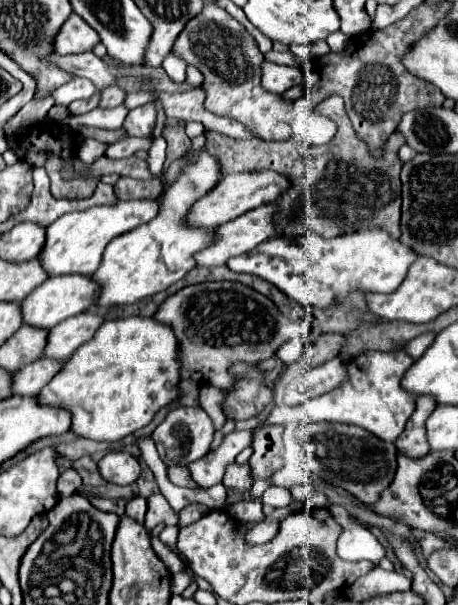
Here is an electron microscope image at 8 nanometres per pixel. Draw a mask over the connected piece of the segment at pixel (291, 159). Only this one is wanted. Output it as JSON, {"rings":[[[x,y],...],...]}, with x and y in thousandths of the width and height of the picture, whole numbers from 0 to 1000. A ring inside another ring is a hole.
{"rings":[[[725,157],[699,170],[703,180],[716,180],[716,190],[734,200],[738,220],[729,230],[712,240],[677,240],[677,236],[642,236],[642,233],[576,233],[576,230],[502,230],[480,220],[450,217],[450,250],[485,269],[485,289],[498,289],[502,283],[607,283],[611,289],[624,289],[633,296],[633,309],[603,329],[607,336],[607,388],[598,392],[624,392],[624,395],[655,395],[664,385],[690,385],[707,395],[725,395],[738,388],[760,388],[773,382],[795,382],[808,375],[838,375],[838,382],[852,385],[852,392],[873,392],[873,279],[878,269],[869,263],[869,246],[882,236],[882,226],[865,217],[843,233],[843,243],[834,246],[834,260],[808,256],[808,246],[790,230],[773,223],[773,210],[751,183],[751,170],[742,157]]]}

